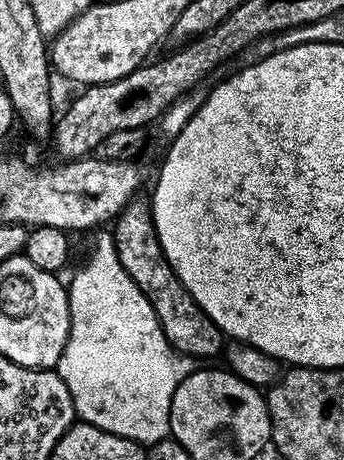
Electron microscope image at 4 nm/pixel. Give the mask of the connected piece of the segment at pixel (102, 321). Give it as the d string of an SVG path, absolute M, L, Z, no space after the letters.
M98 232L94 236L94 251L90 259L68 282L70 335L56 372L64 380L72 396L75 415L81 421L139 444L153 444L170 434L172 396L182 381L194 373L196 362L168 344L168 336L164 336L160 320L152 304L148 304L148 296L136 288L132 276L128 276L120 264L113 233Z

